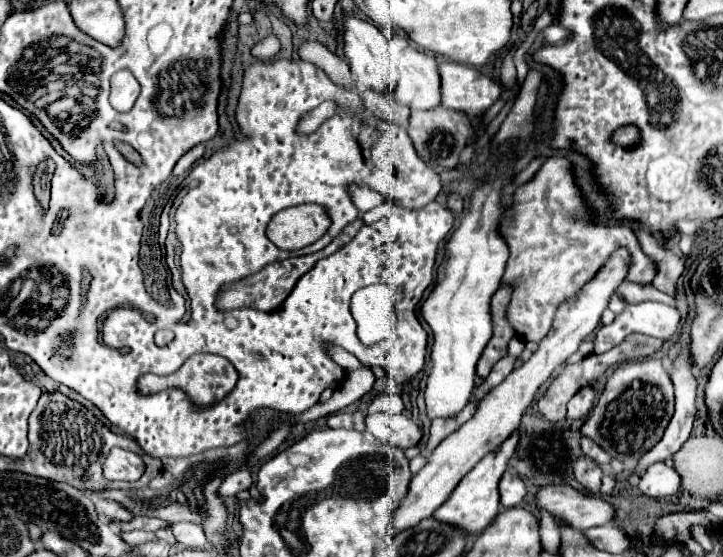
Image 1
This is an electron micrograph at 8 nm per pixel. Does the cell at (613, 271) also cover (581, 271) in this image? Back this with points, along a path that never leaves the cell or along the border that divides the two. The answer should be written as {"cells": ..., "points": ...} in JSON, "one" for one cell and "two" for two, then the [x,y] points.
{"cells":"two","points":[[579,291],[597,275],[598,270],[602,268],[606,260],[615,252]]}

